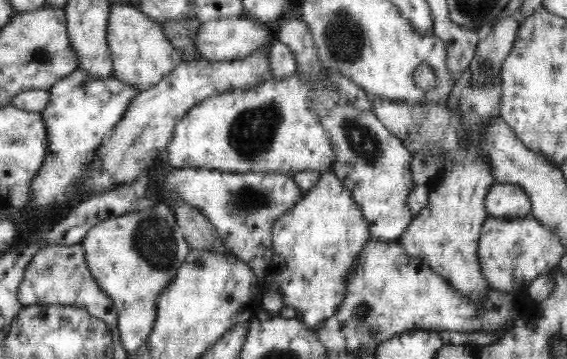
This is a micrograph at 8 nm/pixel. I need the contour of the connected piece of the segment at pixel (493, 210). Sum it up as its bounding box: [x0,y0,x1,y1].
[485,182,532,219]

